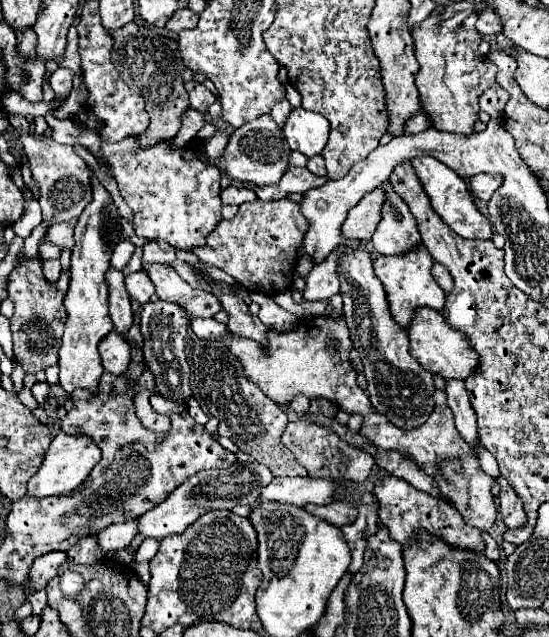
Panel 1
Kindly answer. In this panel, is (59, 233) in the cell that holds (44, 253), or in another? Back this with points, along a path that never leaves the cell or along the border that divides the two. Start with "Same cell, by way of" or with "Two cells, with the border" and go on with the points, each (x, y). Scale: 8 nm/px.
Two cells, with the border (45, 238), (51, 241), (53, 244), (59, 246), (59, 248), (61, 249)

